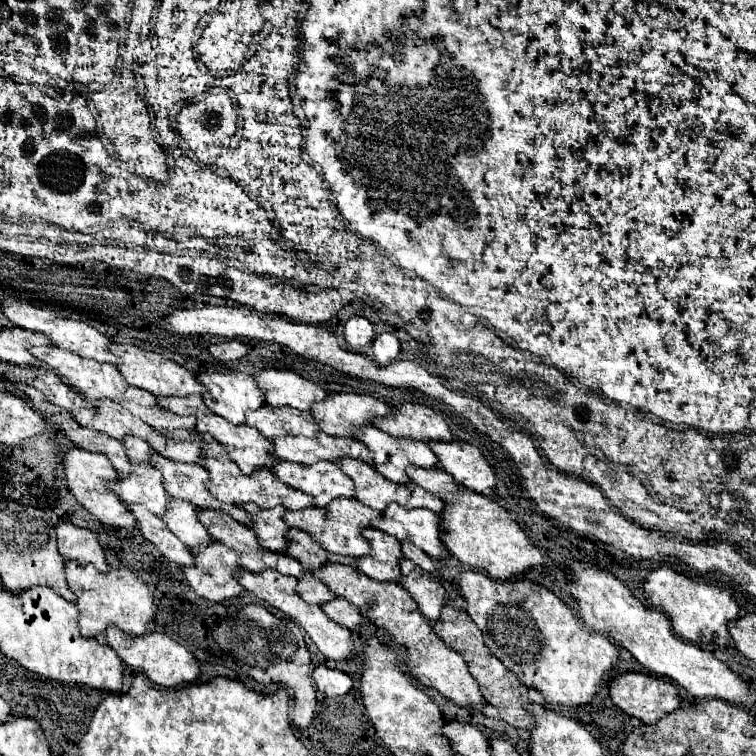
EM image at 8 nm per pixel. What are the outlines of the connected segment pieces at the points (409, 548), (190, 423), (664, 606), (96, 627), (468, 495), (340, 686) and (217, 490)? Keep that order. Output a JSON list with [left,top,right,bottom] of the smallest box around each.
[[401,542,435,572],[31,348,197,432],[643,568,739,648],[65,562,159,638],[409,468,545,580],[313,666,353,698],[199,434,313,510]]

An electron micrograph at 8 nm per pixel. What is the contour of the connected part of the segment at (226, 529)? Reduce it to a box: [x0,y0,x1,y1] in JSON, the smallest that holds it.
[201,510,303,578]

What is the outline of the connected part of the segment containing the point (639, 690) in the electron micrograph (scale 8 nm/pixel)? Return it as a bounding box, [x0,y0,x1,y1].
[609,672,681,722]

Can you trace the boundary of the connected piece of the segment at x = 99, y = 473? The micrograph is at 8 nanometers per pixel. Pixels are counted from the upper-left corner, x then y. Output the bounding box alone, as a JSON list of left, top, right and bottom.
[63,448,137,530]

